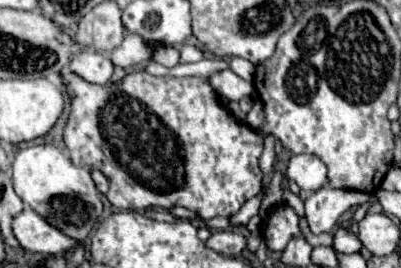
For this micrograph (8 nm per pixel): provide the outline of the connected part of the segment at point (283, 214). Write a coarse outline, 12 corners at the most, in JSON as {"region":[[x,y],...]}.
{"region":[[279,204],[263,222],[269,250],[281,252],[291,238],[303,238],[299,216]]}

